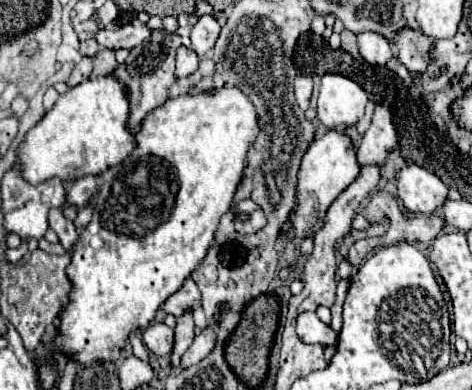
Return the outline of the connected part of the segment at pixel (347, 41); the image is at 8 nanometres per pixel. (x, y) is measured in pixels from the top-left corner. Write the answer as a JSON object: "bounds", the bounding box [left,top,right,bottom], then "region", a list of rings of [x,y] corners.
{"bounds":[342,29,360,57],"region":[[[342,29],[342,49],[346,51],[346,53],[350,53],[352,57],[360,57],[360,53],[358,53],[358,45],[356,45],[356,35],[352,33],[352,31],[346,31],[346,29]]]}

